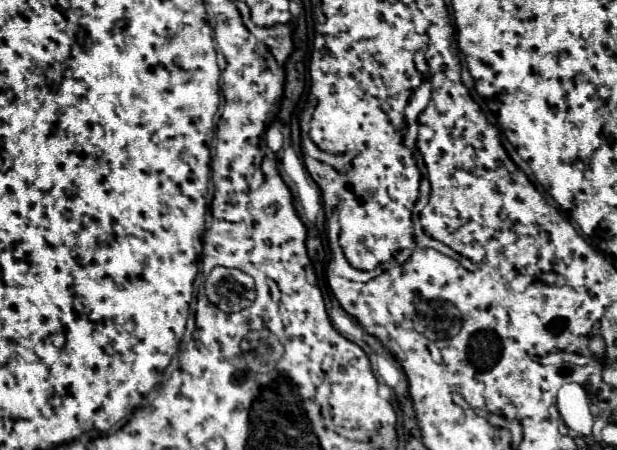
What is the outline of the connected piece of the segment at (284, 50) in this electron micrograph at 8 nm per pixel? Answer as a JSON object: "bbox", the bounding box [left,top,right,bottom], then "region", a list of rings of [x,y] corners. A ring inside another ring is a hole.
{"bbox":[265,37,294,68],"region":[[[268,37],[265,40],[265,44],[272,49],[272,53],[269,56],[274,58],[278,65],[283,68],[287,58],[294,50],[291,38]]]}

